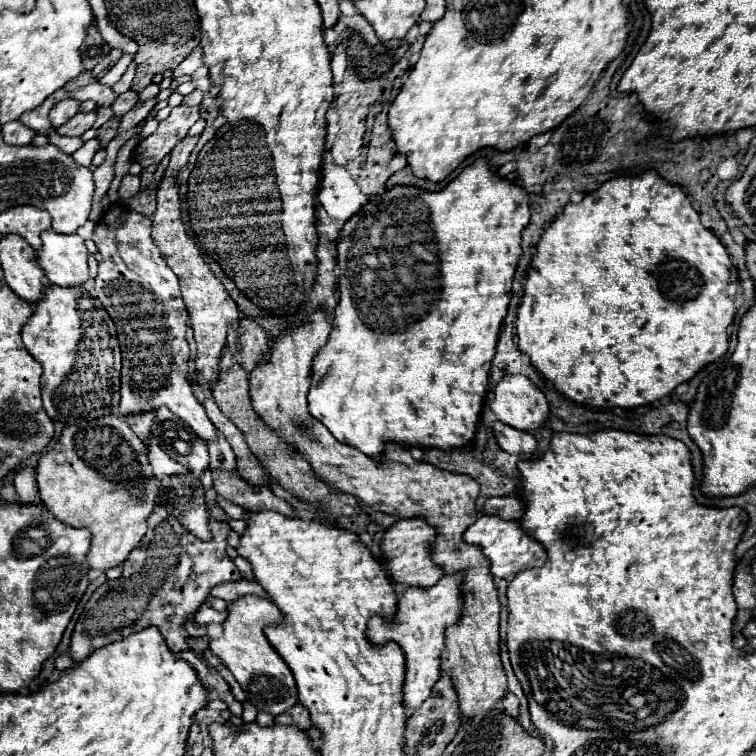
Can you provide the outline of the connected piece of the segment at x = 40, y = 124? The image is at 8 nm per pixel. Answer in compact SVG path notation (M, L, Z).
M58 89L54 95L50 95L44 103L40 103L34 111L26 111L26 115L20 115L20 121L26 125L26 127L30 127L30 129L34 129L36 133L48 133L48 129L52 127L50 125L50 119L48 119L48 111L52 109L52 105L54 103L58 103L58 101L62 101L62 99L66 99L66 89Z

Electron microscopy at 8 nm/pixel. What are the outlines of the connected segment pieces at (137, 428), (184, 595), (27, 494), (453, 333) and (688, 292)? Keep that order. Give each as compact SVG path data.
M142 411L142 413L126 415L126 421L130 423L132 431L134 431L144 443L148 443L148 435L150 435L150 427L152 427L154 417L156 417L154 411Z
M156 505L148 519L148 533L140 547L136 547L124 563L122 577L100 585L86 603L72 635L72 661L80 663L94 651L146 627L158 627L170 651L188 651L190 647L186 639L190 635L184 623L194 617L214 585L242 577L232 559L226 555L228 533L228 523L218 521L218 537L212 535L210 541L196 539L166 511L166 507Z
M22 467L14 477L16 493L22 503L32 503L38 499L38 485L34 477L34 467Z
M486 159L474 161L466 167L454 181L450 181L442 191L424 193L414 187L394 187L376 197L362 207L358 215L350 219L342 227L340 243L338 243L338 293L340 301L334 311L332 333L314 357L314 379L308 393L308 409L314 419L318 419L338 441L356 447L364 455L374 461L380 461L386 443L404 445L404 447L436 447L436 449L454 449L466 447L476 437L476 427L482 413L482 401L488 391L488 375L490 365L496 353L496 341L502 327L502 321L508 311L508 303L512 297L512 277L522 255L520 239L522 229L530 221L528 193L514 185L512 181L496 177Z
M648 171L648 173L638 175L638 177L614 177L614 179L606 181L598 191L588 193L580 203L576 203L576 205L574 205L574 203L568 203L568 205L564 207L564 213L562 213L560 217L556 217L556 219L552 221L552 225L542 233L542 239L540 239L540 243L538 243L538 247L536 247L536 255L532 257L532 263L530 263L530 273L528 273L528 277L526 277L522 305L520 305L520 309L518 309L518 321L516 321L518 351L524 353L524 355L528 355L530 361L532 361L532 367L536 367L548 381L554 383L554 387L556 387L560 393L564 393L566 397L570 397L574 403L582 403L582 405L590 405L590 407L624 407L624 409L634 409L634 407L640 407L640 405L650 405L650 403L654 403L654 401L658 401L658 399L670 395L680 383L690 381L702 367L706 367L708 363L720 359L720 357L728 351L728 325L732 323L734 311L736 311L736 307L734 307L736 289L738 289L738 271L736 271L736 267L732 265L732 261L730 261L730 257L728 257L728 253L726 253L726 247L718 241L718 237L712 235L710 229L706 229L706 227L700 223L698 211L694 211L694 209L690 207L688 195L686 195L680 187L670 185L668 181L664 181L664 179L662 179L658 173L654 173L654 171Z

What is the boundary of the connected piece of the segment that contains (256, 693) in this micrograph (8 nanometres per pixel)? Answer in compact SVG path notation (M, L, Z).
M244 595L228 605L228 617L224 621L224 633L218 639L210 641L210 651L222 659L222 663L230 669L234 679L246 693L246 699L258 709L278 715L296 705L296 681L292 671L282 661L282 657L274 651L264 635L266 625L276 625L282 619L280 609L266 597Z

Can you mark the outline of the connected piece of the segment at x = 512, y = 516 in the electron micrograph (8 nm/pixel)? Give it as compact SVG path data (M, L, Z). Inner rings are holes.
M518 495L502 497L502 499L488 499L480 513L498 515L506 521L520 521L520 517L524 513L524 505L522 505L522 499L518 499Z

